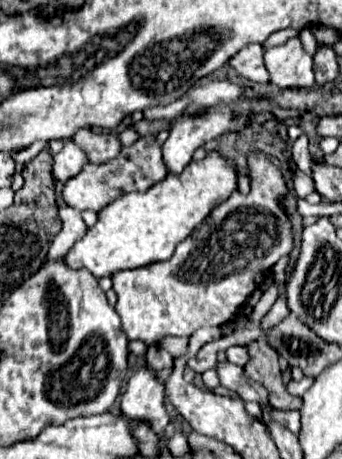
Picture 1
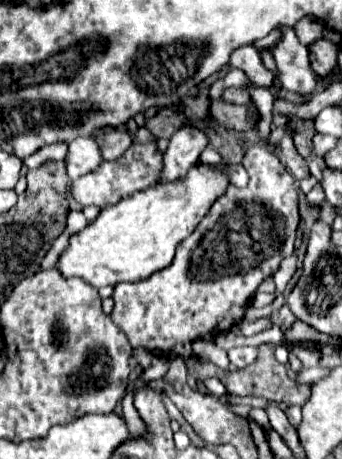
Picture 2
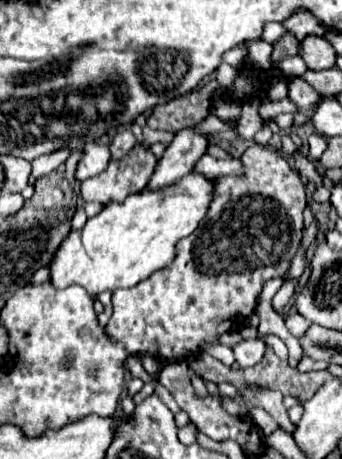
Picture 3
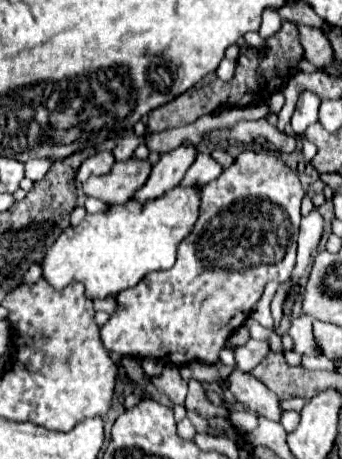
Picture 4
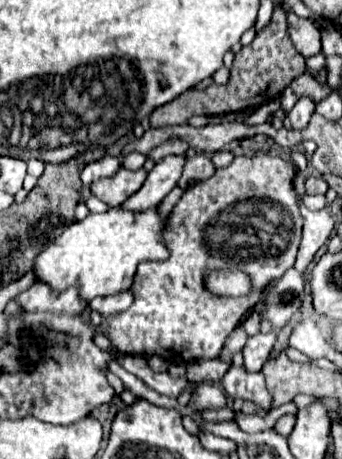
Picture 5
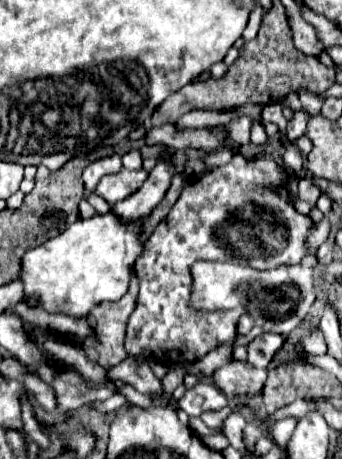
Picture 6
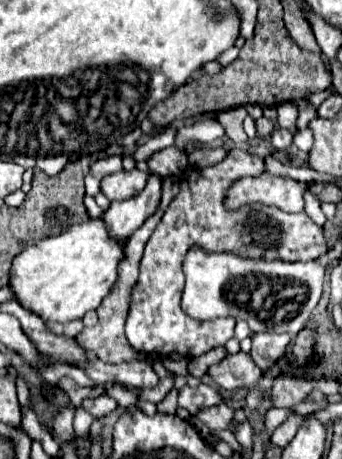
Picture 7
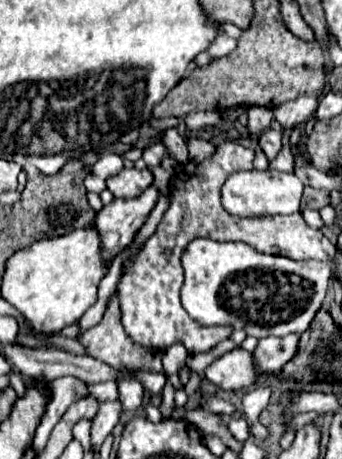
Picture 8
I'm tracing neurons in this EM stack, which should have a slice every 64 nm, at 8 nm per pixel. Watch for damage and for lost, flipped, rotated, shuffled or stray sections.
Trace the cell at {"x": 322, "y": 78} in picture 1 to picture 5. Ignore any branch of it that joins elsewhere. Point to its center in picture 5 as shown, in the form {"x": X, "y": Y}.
{"x": 306, "y": 37}

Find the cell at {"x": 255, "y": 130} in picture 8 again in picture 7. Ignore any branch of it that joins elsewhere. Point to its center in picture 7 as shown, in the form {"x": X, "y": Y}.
{"x": 265, "y": 127}

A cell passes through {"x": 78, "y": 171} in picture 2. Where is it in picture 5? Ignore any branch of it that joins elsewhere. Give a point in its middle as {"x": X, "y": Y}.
{"x": 108, "y": 167}

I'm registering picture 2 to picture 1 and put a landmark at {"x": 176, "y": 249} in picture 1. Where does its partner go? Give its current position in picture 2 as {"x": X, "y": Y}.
{"x": 177, "y": 252}

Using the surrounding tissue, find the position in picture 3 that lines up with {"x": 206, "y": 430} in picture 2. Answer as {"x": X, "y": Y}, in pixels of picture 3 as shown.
{"x": 209, "y": 430}

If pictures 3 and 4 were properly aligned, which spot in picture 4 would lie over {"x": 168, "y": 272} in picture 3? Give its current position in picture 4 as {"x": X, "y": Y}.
{"x": 170, "y": 274}

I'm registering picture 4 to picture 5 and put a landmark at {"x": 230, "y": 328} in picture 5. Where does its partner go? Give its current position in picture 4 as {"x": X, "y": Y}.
{"x": 228, "y": 330}

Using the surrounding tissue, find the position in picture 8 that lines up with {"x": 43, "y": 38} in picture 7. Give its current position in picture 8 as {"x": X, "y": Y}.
{"x": 44, "y": 40}

